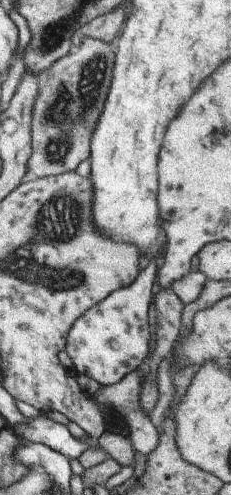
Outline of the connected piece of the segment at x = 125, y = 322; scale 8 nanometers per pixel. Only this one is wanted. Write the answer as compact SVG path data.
M150 259L149 265L140 272L129 287L114 291L83 313L67 335L66 352L77 373L87 375L101 386L119 383L126 375L135 372L150 353L149 305L155 295L155 261Z

